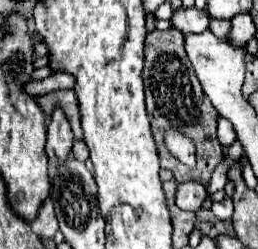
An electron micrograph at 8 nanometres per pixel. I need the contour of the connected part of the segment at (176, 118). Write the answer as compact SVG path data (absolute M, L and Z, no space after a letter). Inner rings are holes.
M146 41L146 63L144 63L144 89L146 89L146 111L152 123L152 135L158 147L160 155L160 167L170 169L176 177L178 183L186 181L198 181L208 187L210 177L218 163L222 161L222 149L218 149L218 139L216 139L216 121L218 121L218 111L212 107L208 97L200 97L200 83L196 79L196 73L192 71L190 61L174 59L170 51L160 51L162 57L158 57L158 41ZM198 109L200 113L192 113ZM170 129L178 129L186 137L190 137L196 145L196 167L194 169L184 169L182 163L172 157L172 153L164 145L164 135Z

